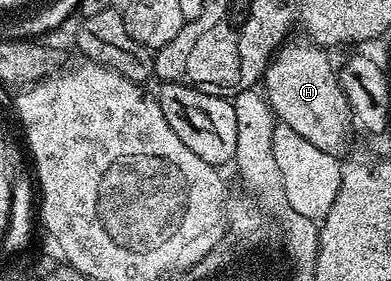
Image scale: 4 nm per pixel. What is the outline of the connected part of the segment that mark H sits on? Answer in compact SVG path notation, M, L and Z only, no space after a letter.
M311 41L303 42L289 42L273 55L268 68L264 70L263 94L281 124L289 126L317 149L337 157L347 156L354 116L346 101L346 93L342 93L337 68L334 63L332 67L328 60L329 52L325 48L317 47Z

